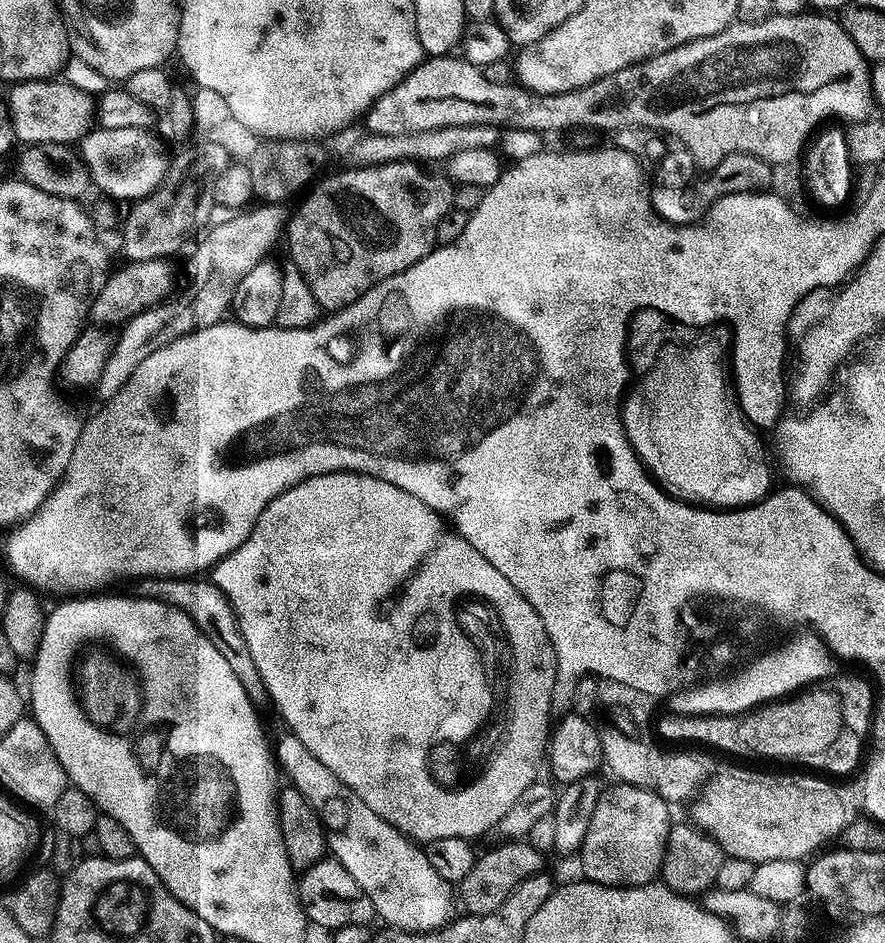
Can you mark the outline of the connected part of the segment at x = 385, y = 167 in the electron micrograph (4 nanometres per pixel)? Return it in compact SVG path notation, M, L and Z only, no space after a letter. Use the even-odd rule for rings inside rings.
M415 160L348 166L345 172L336 172L333 176L325 175L303 197L305 200L297 206L296 213L293 216L291 213L286 224L288 252L292 255L289 257L291 263L298 266L306 286L310 286L310 294L314 294L321 309L333 313L350 306L358 298L362 298L366 290L386 278L402 274L402 270L414 266L414 262L426 258L437 247L438 222L442 214L446 214L454 206L454 184L447 175L439 176L438 173L427 172L424 168L427 167L421 166Z

